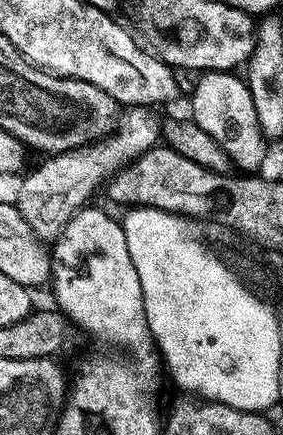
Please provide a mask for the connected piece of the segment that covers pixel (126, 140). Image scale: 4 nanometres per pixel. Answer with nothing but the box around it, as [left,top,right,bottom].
[16,106,160,244]

